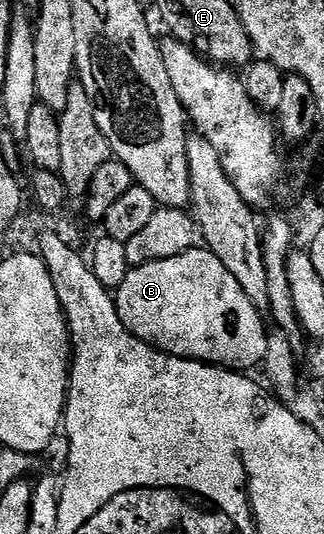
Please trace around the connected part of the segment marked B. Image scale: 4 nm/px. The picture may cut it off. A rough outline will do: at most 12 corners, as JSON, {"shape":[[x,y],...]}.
{"shape":[[210,248],[134,266],[121,323],[171,357],[262,366],[264,314]]}

